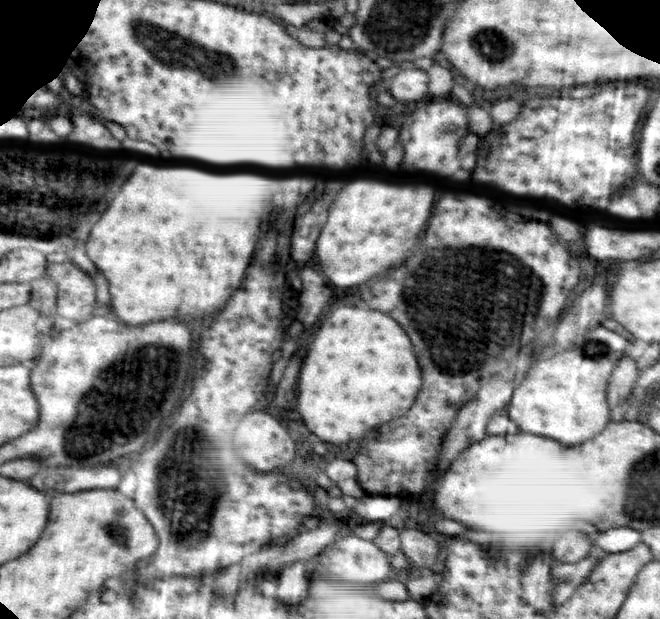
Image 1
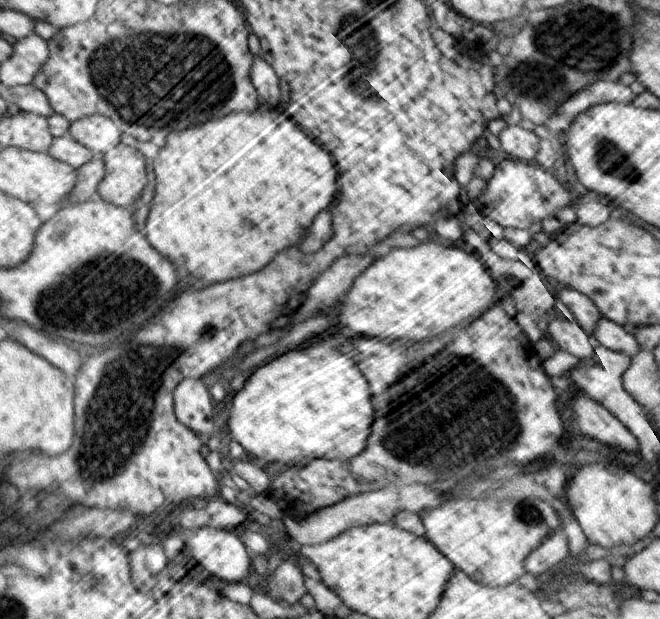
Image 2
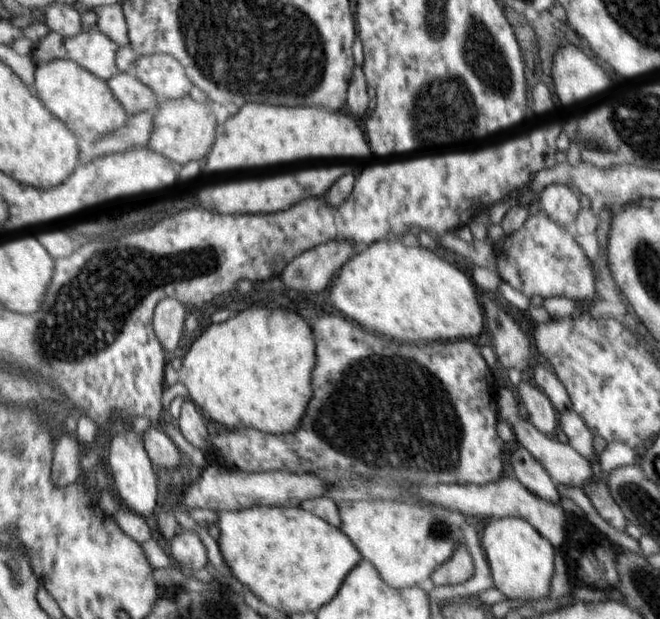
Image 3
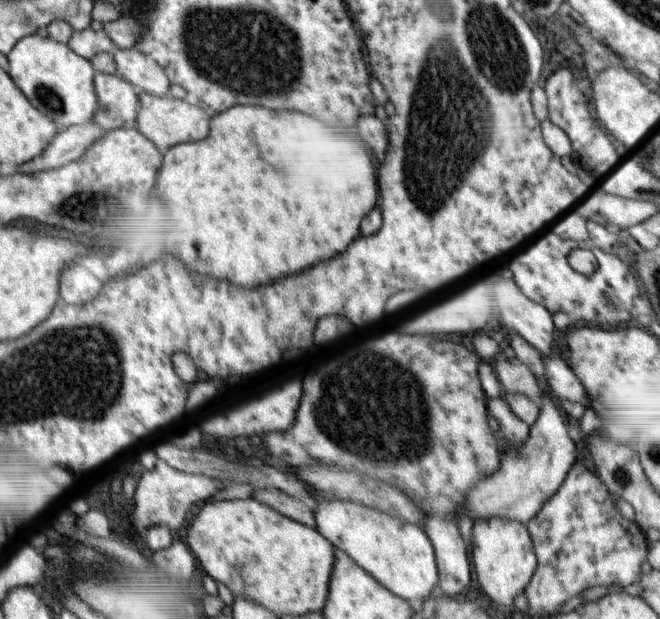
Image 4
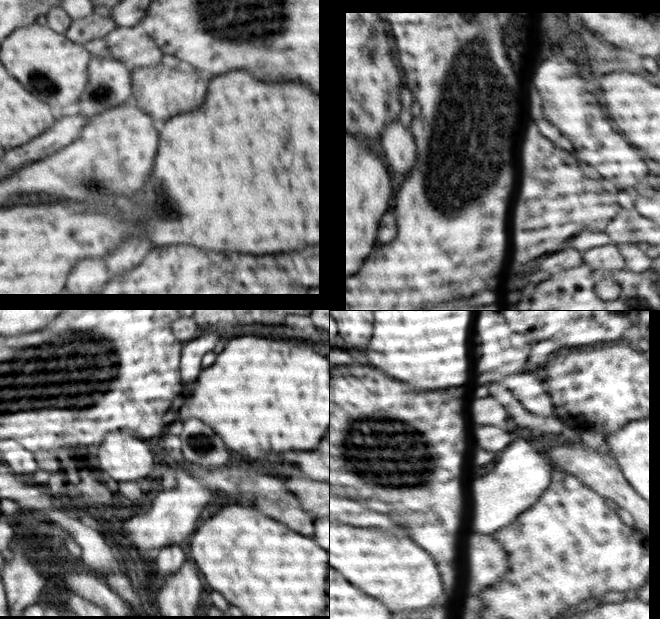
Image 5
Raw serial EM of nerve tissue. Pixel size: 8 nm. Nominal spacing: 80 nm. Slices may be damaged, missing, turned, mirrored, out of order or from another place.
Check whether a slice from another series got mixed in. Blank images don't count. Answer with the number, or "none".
none

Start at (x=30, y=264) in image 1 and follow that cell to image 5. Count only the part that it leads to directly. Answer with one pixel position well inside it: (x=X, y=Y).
(x=130, y=45)

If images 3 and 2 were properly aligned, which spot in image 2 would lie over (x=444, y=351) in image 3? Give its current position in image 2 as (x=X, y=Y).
(x=472, y=333)

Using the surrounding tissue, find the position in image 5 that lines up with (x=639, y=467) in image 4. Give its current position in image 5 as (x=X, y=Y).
(x=626, y=474)

